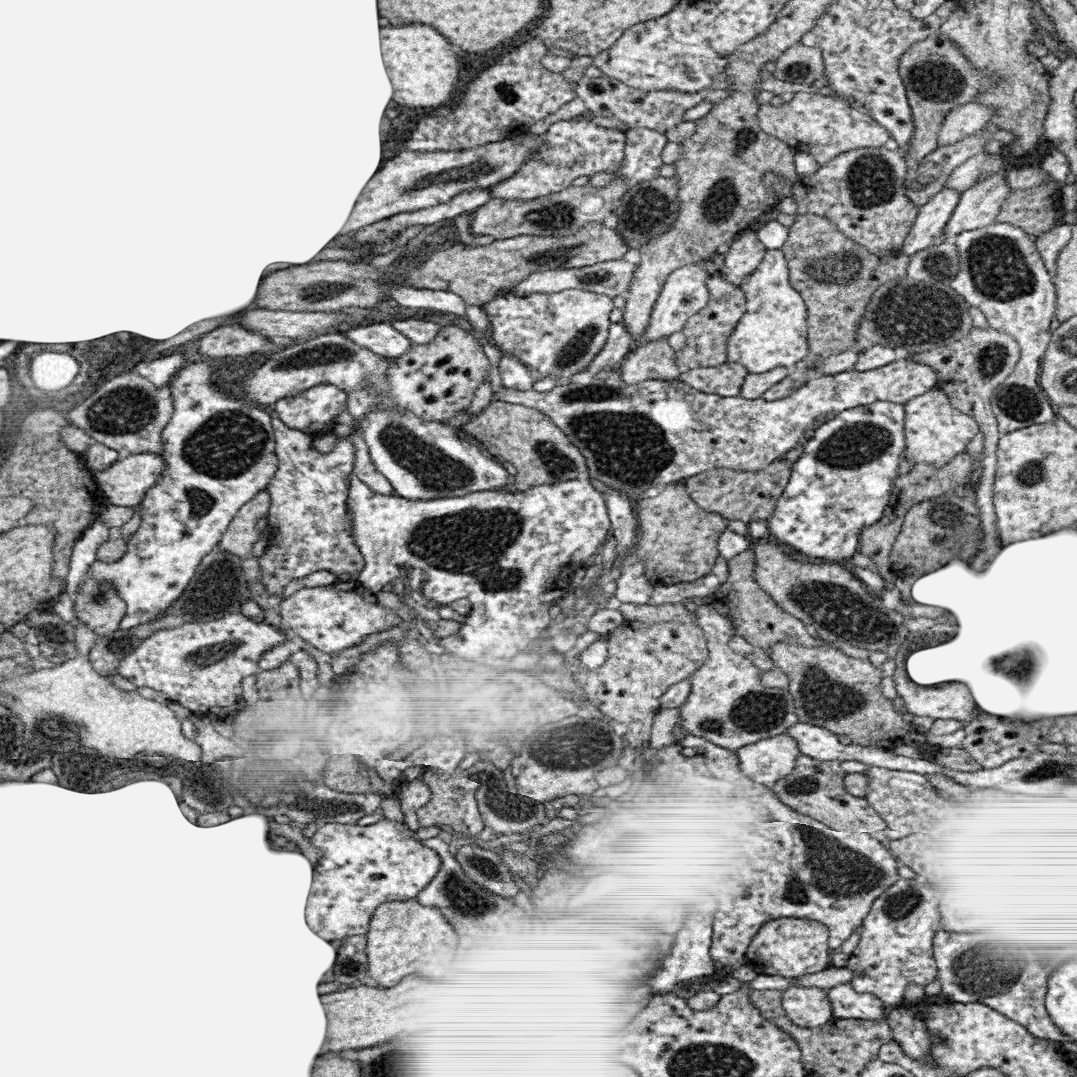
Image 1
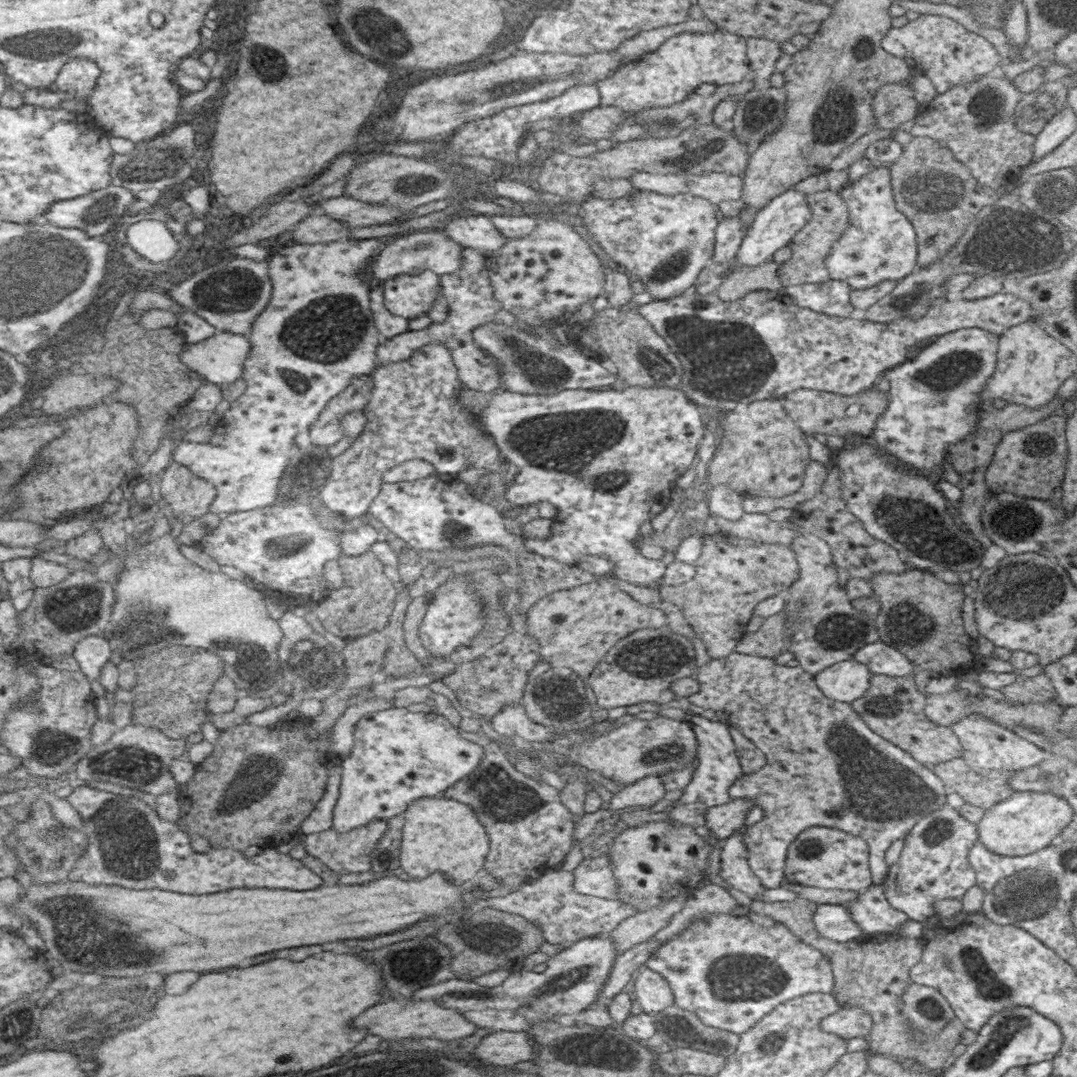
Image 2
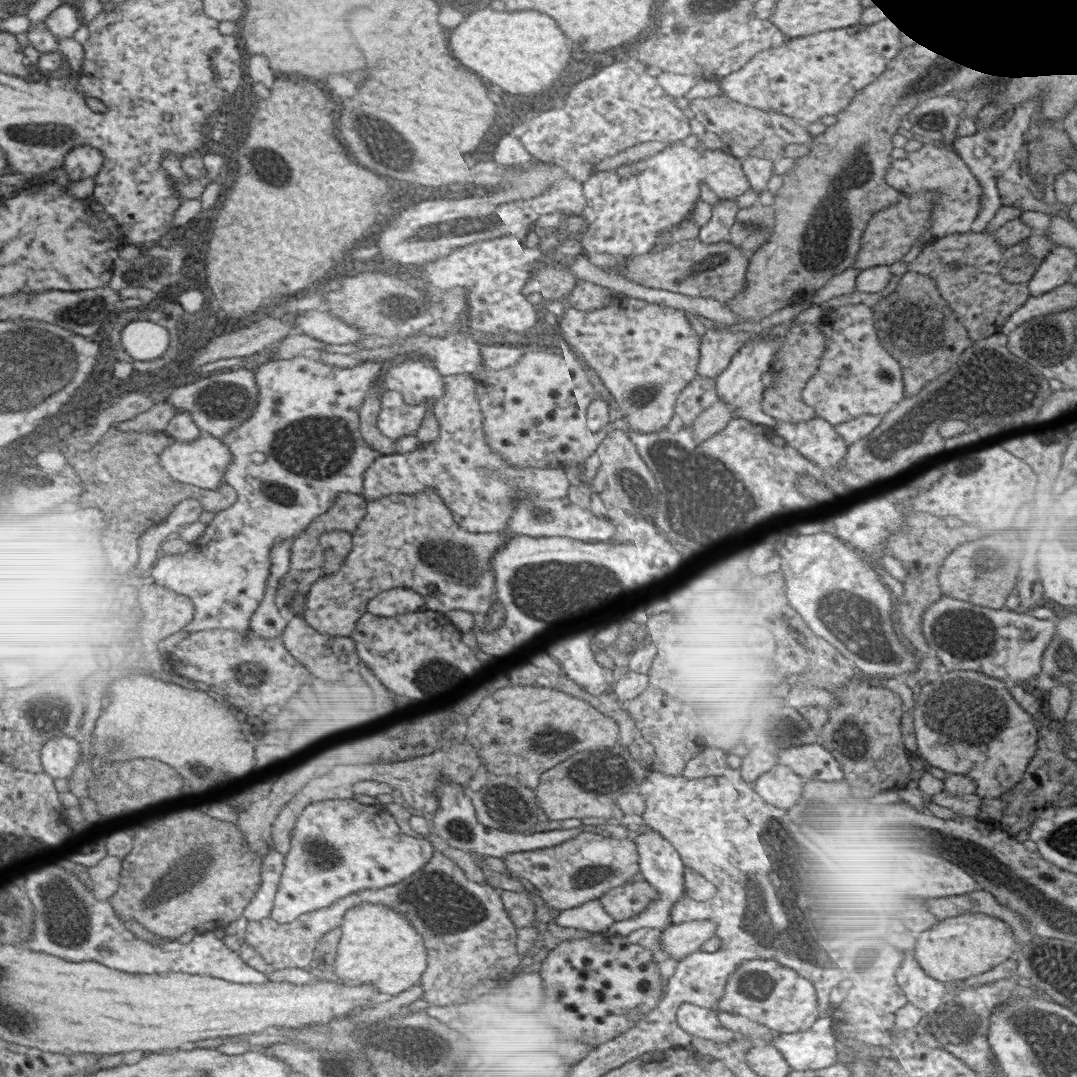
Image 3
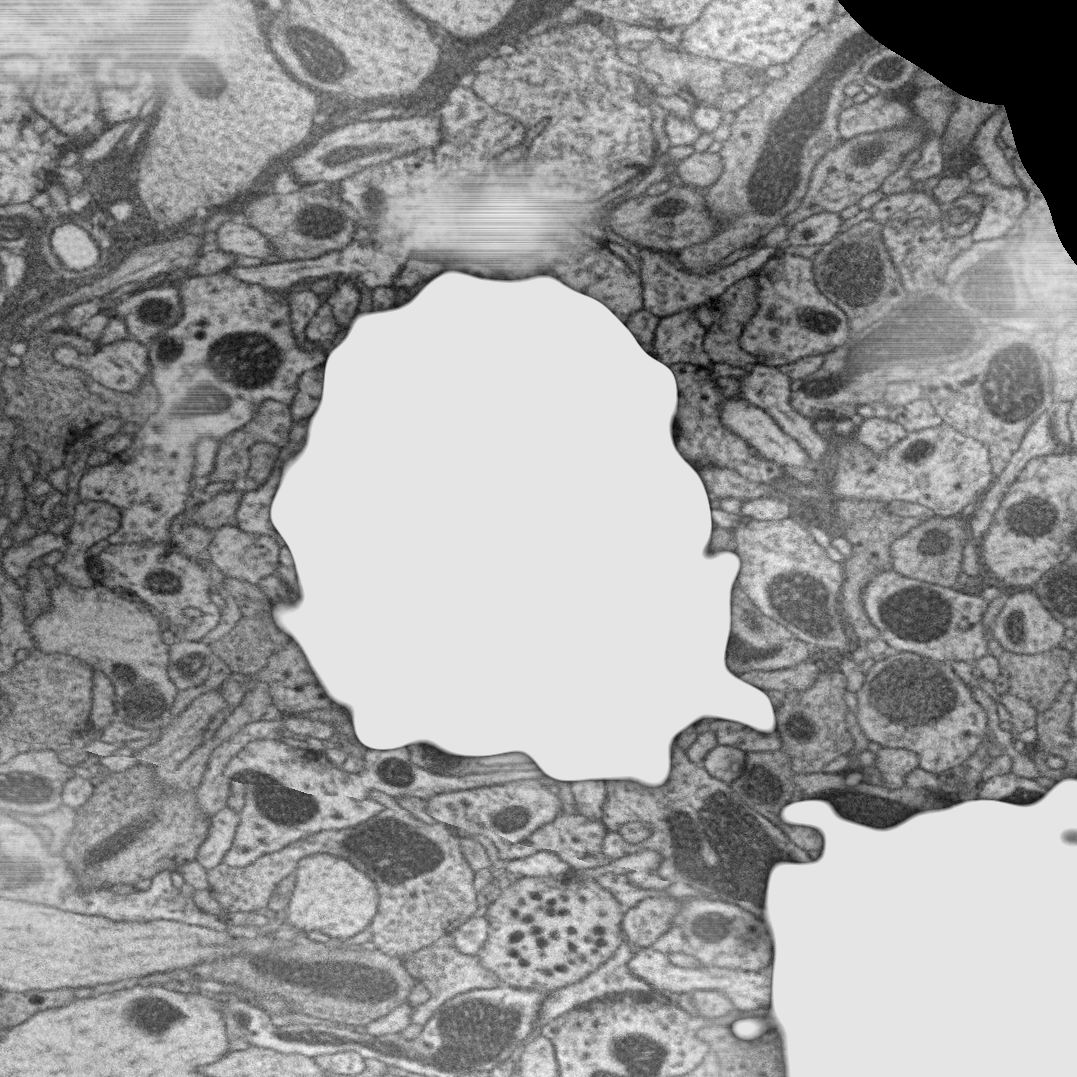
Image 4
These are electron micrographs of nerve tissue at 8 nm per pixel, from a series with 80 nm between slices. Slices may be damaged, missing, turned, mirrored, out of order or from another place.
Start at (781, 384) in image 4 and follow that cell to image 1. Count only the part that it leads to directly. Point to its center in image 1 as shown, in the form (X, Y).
(725, 381)

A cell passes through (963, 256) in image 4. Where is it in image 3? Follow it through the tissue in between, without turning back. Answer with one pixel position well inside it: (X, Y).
(1066, 297)

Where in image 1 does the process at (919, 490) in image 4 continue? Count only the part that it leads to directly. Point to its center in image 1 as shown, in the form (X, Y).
(935, 433)

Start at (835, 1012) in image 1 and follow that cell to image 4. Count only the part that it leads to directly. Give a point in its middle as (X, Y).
(748, 990)

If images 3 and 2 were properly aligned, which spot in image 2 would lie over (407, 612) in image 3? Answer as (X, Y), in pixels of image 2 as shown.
(423, 479)

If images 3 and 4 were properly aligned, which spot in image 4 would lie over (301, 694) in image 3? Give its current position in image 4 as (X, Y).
(224, 597)

